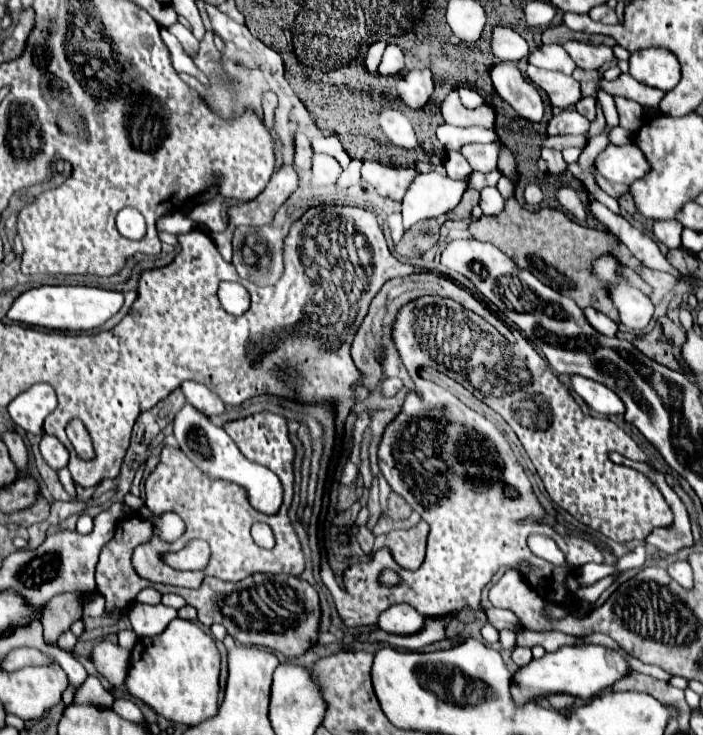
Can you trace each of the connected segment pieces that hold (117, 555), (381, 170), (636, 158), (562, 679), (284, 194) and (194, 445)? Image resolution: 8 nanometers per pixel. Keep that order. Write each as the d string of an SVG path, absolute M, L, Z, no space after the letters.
M131 515L127 519L123 519L119 525L117 525L117 531L113 535L113 539L101 549L101 555L99 555L99 563L97 563L97 571L95 571L95 581L97 581L97 587L95 591L99 595L105 597L105 611L107 613L123 613L137 597L137 593L145 587L145 585L151 585L147 579L139 577L133 563L131 563L131 557L133 557L133 549L137 545L143 545L143 543L149 543L149 537L153 535L153 529L151 525L141 519L139 515Z
M365 161L361 167L361 177L375 187L375 191L391 201L401 201L403 193L409 189L411 181L421 173L415 167L383 167L373 161Z
M633 143L621 147L607 145L607 149L601 151L599 157L595 159L595 165L605 179L615 183L625 183L625 185L643 177L645 171L649 169L647 159Z
M575 645L563 647L555 653L545 653L541 659L533 659L531 663L519 667L513 673L511 697L515 705L527 705L529 701L547 699L549 695L565 693L577 699L589 699L597 695L601 689L613 685L617 677L627 675L625 659L621 659L615 651L599 647L599 645Z
M291 165L281 167L273 173L267 187L247 203L229 209L229 231L235 225L253 225L261 227L273 221L277 209L289 199L289 195L297 189L297 173Z
M185 405L173 421L173 435L179 443L179 449L203 473L209 473L209 477L213 477L213 479L223 479L223 481L233 481L237 485L243 485L249 493L249 502L255 509L259 509L263 513L277 513L277 509L281 505L281 493L283 493L279 479L267 467L245 459L245 455L241 455L241 451L237 451L235 441L221 427L215 427L205 415L195 411L191 405Z

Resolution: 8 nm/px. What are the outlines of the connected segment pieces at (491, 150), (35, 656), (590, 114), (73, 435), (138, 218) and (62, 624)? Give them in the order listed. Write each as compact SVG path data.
M471 143L461 149L471 167L481 173L491 173L497 169L497 145L495 143Z
M19 647L19 649L13 649L5 657L1 667L5 671L17 671L17 669L27 667L27 665L47 665L47 663L51 663L51 659L47 655L43 655L41 651L29 649L29 647Z
M583 97L577 101L577 111L593 121L595 119L595 105L597 105L595 97Z
M73 419L67 425L67 437L71 441L71 445L75 447L79 457L93 457L93 447L91 447L91 439L83 427L83 423L79 419Z
M123 209L117 215L117 229L127 239L141 239L145 235L145 219L137 209Z
M65 593L51 599L47 605L47 621L43 621L45 641L55 643L59 635L63 635L71 627L73 621L81 619L81 611L83 611L81 599L75 593Z

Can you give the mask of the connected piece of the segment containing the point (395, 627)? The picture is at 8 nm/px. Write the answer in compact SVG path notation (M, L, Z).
M401 603L385 609L385 613L377 619L377 625L387 633L417 633L423 627L423 621L425 617L421 617L417 609Z

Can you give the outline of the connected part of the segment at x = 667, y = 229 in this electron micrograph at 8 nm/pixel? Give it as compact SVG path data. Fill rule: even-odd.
M671 219L671 221L655 221L655 225L653 225L655 237L663 245L667 245L669 249L681 247L681 231L683 231L683 225L677 219Z

